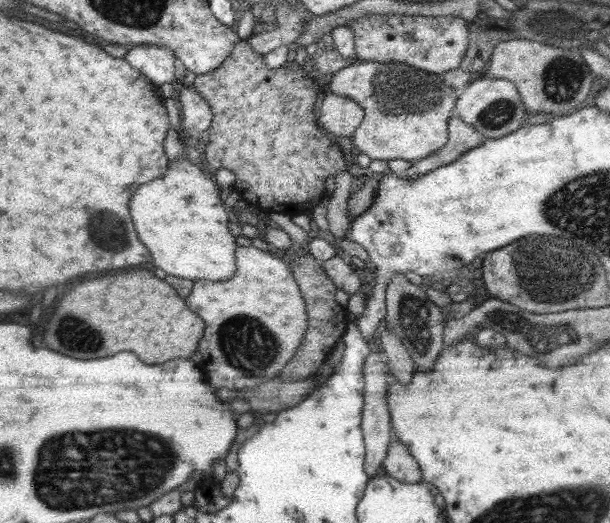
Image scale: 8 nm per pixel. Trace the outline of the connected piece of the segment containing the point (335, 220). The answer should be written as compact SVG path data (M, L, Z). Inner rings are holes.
M346 169L346 171L333 175L333 178L336 186L335 191L330 194L326 218L329 222L329 231L339 241L345 240L345 235L350 231L352 217L348 213L348 199L353 177Z

